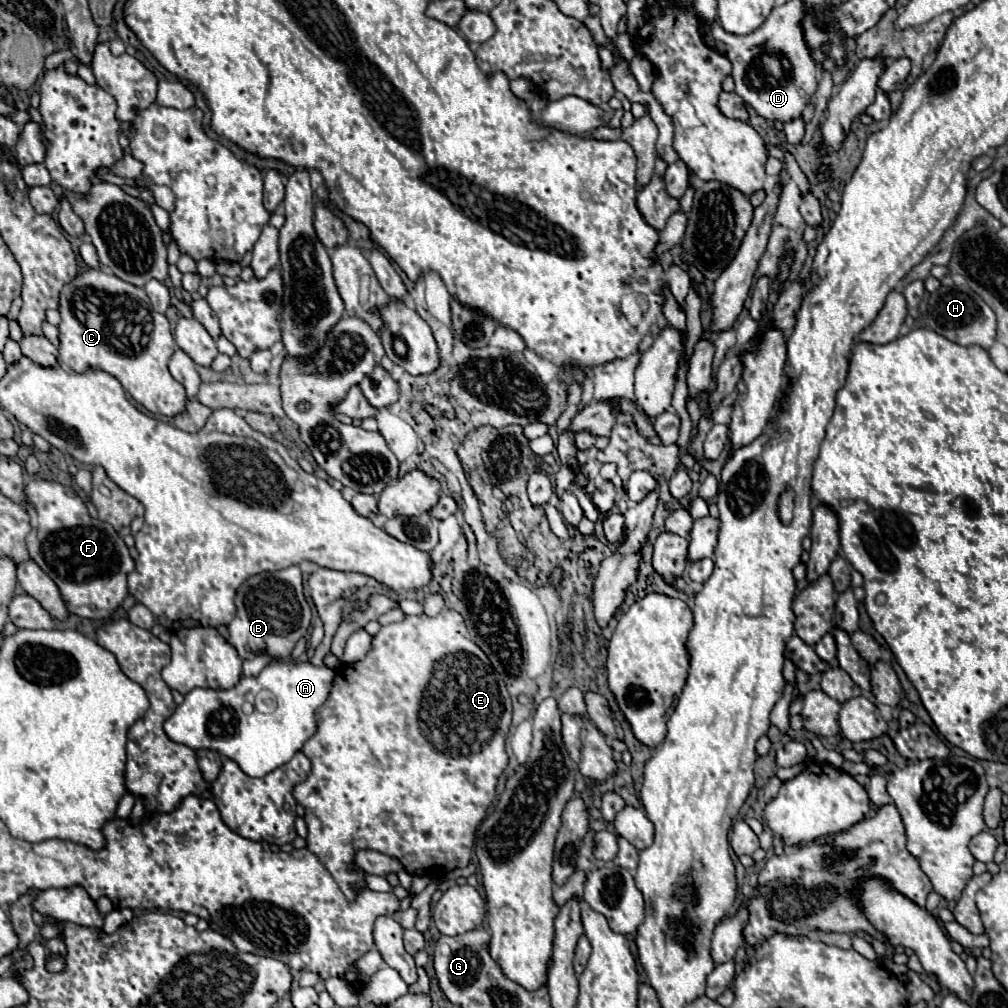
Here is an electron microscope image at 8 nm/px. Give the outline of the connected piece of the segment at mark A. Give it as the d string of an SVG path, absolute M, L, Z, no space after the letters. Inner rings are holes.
M274 659L260 675L242 677L230 689L194 689L184 697L184 703L164 723L166 735L174 743L188 745L192 749L214 749L220 755L236 761L240 769L250 777L264 777L272 769L288 763L298 753L304 741L314 735L314 713L328 699L332 689L334 671L328 667L316 667L310 661L290 663ZM268 689L276 695L276 711L266 715L260 711L244 713L244 703L250 695Z

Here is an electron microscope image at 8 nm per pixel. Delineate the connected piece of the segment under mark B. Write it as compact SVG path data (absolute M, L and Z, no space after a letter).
M296 565L246 579L236 593L236 609L236 617L228 625L228 643L242 659L250 659L264 651L272 657L288 657L298 639L310 629L312 609L304 597L302 573Z

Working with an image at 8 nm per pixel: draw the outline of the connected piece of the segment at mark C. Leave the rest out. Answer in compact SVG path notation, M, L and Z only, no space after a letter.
M88 269L80 273L72 283L68 283L60 295L60 365L72 367L76 373L84 373L84 369L100 369L116 377L122 387L132 395L136 403L146 407L154 415L176 417L184 413L188 395L184 393L184 385L180 385L168 371L168 359L176 351L176 341L170 331L170 323L162 313L156 313L148 301L144 289L118 279L112 273L102 269Z

